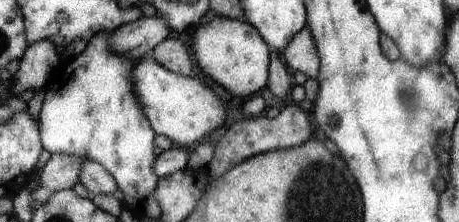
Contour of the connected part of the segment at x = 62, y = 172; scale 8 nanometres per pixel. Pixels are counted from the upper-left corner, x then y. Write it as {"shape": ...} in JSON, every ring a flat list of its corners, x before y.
{"shape":[[53,154,42,168,41,186,54,193,74,188,80,183,80,172,83,170,84,162,87,160,72,154]]}

